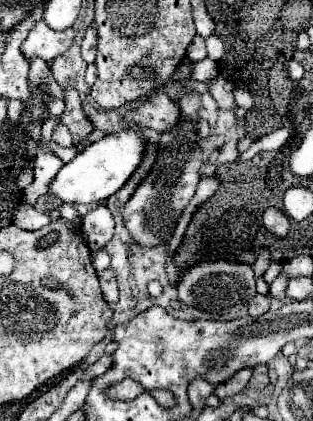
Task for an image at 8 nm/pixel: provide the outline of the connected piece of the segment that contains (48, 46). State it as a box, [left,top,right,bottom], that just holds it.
[23,20,75,62]

